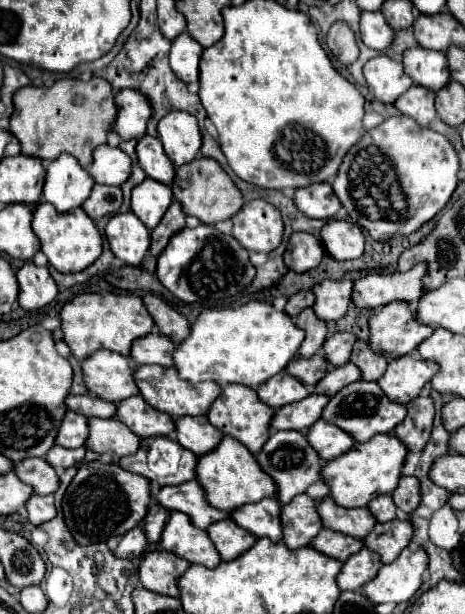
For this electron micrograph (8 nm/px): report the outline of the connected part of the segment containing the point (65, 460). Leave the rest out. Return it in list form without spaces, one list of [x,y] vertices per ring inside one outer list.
[[[55,444],[53,450],[49,450],[49,454],[45,456],[45,460],[47,460],[55,470],[65,470],[65,468],[69,468],[69,466],[81,464],[85,452],[87,452],[85,446],[75,448],[75,450],[69,450],[69,448],[61,448],[61,446]]]

